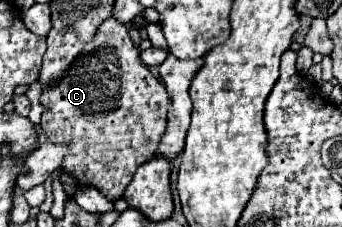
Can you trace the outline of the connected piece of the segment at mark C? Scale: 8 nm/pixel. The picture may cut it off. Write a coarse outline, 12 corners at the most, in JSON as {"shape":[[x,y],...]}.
{"shape":[[110,17],[40,125],[108,199],[158,149],[166,87]]}

